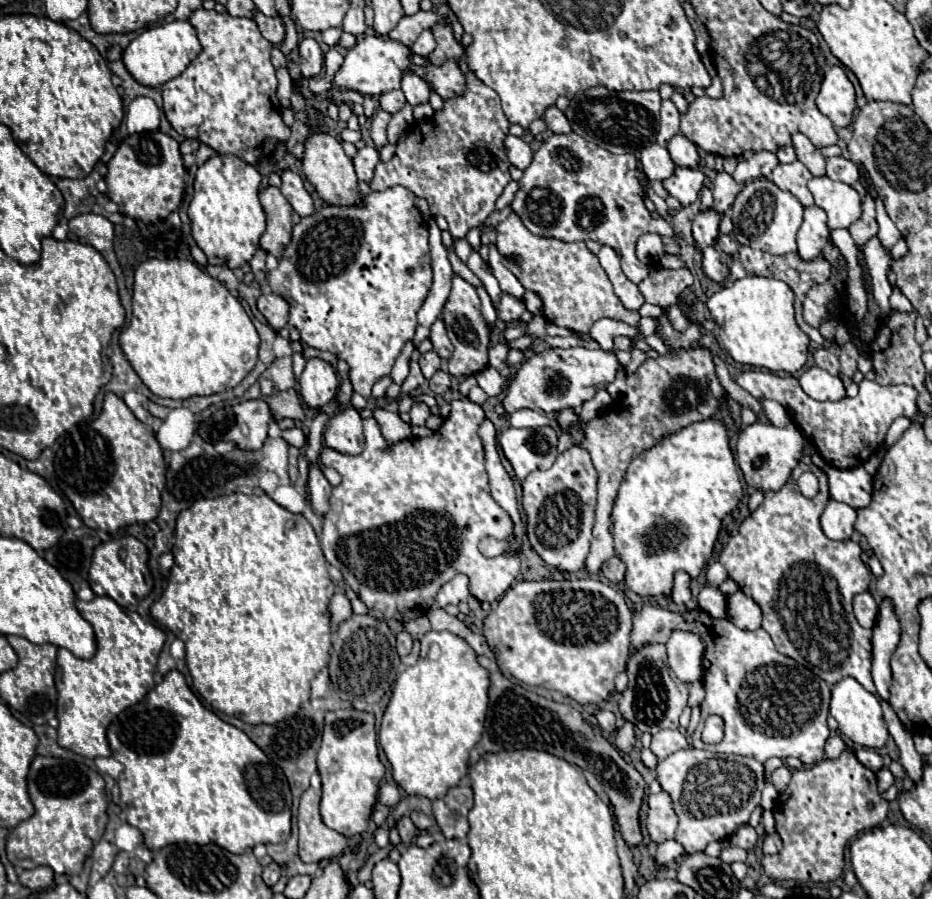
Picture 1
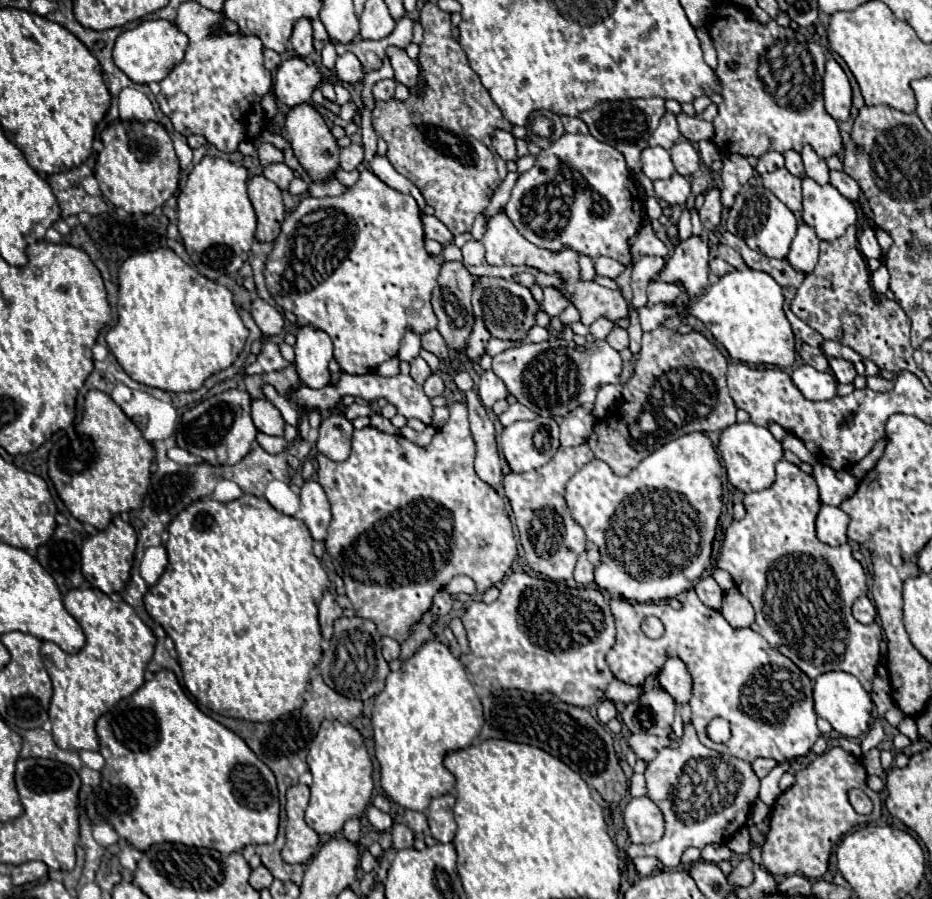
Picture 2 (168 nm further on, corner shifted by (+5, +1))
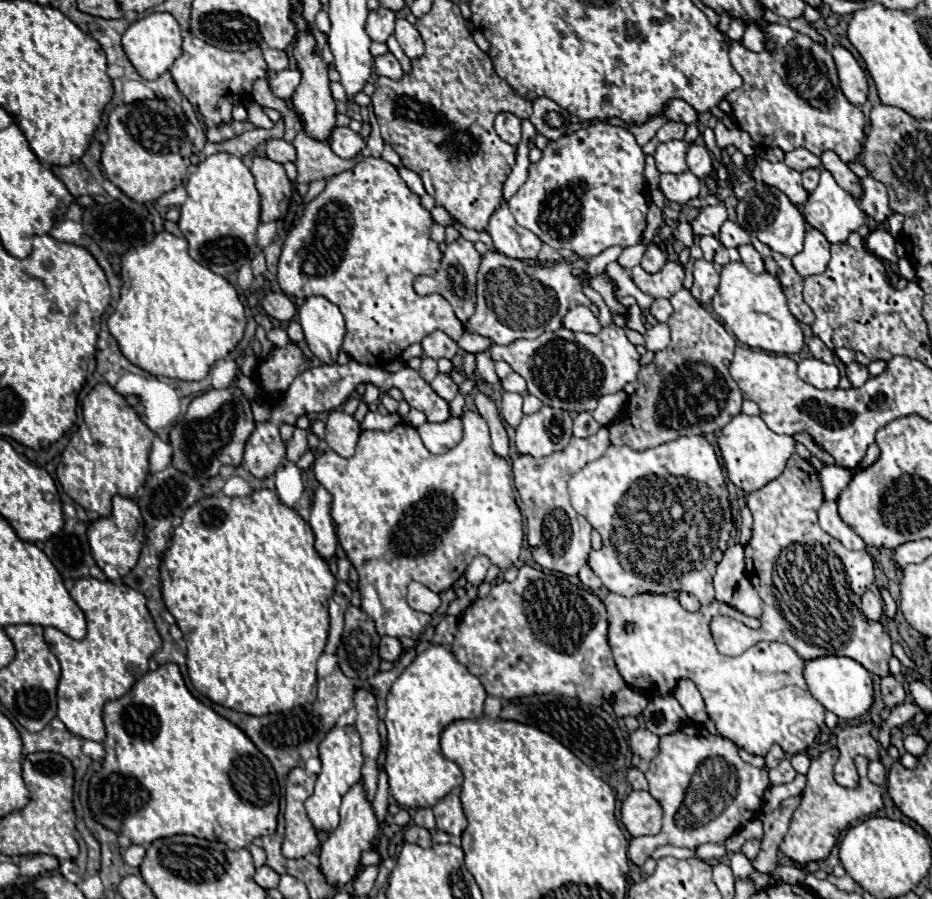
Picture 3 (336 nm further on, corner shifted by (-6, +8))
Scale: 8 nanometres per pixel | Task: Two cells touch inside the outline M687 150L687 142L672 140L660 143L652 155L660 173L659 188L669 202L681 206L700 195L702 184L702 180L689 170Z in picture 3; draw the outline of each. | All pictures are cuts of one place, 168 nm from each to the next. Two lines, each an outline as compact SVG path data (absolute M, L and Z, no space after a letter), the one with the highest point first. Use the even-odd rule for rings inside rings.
M682 140L660 143L654 155L655 164L660 174L686 173L689 167L686 162L688 144Z
M687 170L686 173L660 174L659 188L669 202L685 205L700 195L702 180Z

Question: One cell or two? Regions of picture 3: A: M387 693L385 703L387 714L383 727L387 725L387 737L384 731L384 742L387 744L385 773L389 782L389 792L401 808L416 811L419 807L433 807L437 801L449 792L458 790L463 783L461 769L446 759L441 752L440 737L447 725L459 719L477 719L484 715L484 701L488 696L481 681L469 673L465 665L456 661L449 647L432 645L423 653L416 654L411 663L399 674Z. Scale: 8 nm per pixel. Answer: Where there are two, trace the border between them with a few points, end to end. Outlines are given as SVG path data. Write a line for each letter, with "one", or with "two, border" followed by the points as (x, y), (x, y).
A: one

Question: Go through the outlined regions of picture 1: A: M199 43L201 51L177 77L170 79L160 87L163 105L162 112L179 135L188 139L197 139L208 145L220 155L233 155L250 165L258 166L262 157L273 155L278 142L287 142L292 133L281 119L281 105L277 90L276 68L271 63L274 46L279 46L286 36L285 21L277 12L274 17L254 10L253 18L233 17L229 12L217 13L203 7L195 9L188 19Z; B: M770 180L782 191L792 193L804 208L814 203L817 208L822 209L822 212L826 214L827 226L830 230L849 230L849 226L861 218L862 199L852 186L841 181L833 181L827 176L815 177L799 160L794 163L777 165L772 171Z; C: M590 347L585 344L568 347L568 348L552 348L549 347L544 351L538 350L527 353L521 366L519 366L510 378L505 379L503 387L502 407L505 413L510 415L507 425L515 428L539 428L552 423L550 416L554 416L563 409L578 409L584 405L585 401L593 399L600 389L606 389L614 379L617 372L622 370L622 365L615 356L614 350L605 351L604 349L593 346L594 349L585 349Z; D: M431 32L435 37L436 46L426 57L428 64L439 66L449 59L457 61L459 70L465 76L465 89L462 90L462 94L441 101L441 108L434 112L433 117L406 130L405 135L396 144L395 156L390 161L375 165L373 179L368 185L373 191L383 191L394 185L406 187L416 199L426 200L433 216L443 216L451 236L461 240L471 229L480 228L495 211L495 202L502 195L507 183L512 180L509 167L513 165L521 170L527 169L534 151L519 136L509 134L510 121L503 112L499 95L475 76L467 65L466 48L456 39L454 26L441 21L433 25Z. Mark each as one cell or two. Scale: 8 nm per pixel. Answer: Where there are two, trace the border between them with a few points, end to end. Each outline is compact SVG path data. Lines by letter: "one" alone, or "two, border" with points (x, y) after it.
A: two, border (253, 18), (252, 20), (256, 24), (258, 31), (273, 46)
B: two, border (814, 176), (807, 183), (808, 191), (813, 197), (813, 202)
C: two, border (510, 415), (519, 408), (525, 407), (543, 411), (549, 416)
D: two, border (508, 134), (504, 137), (502, 144), (506, 157), (512, 164)

